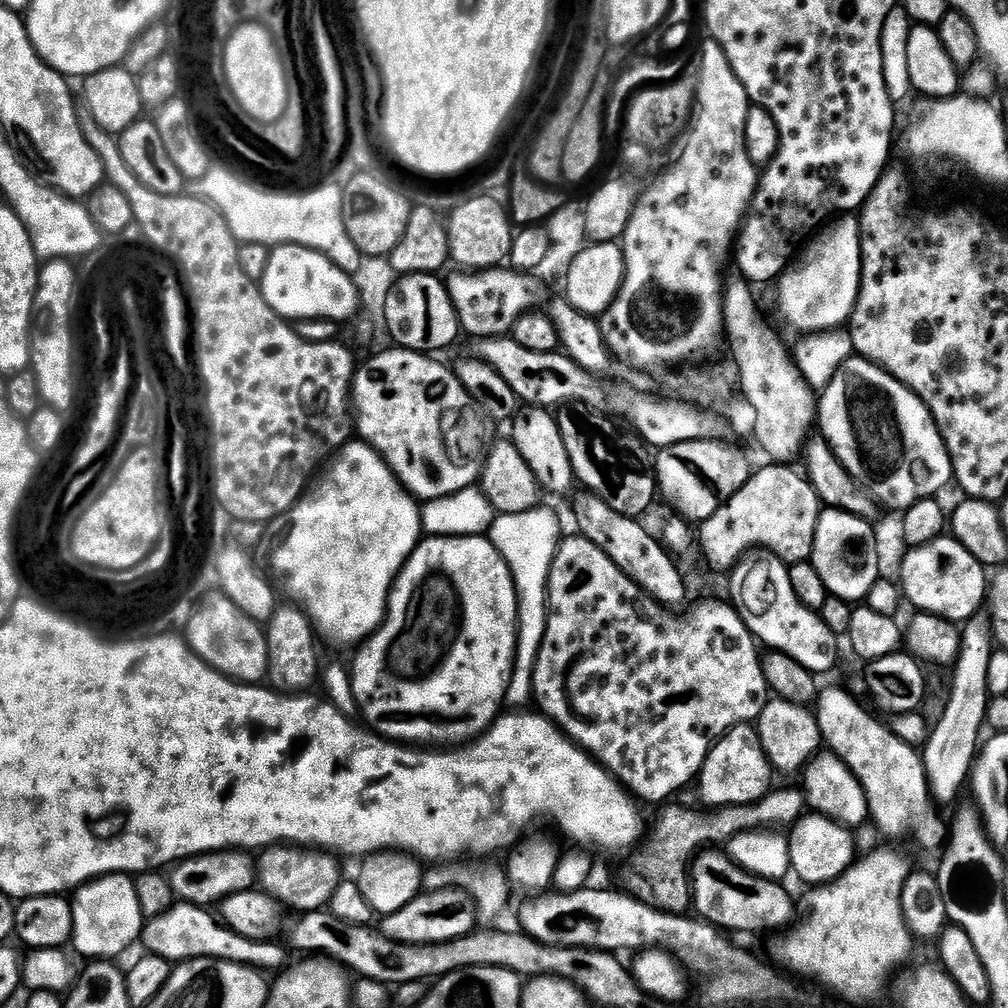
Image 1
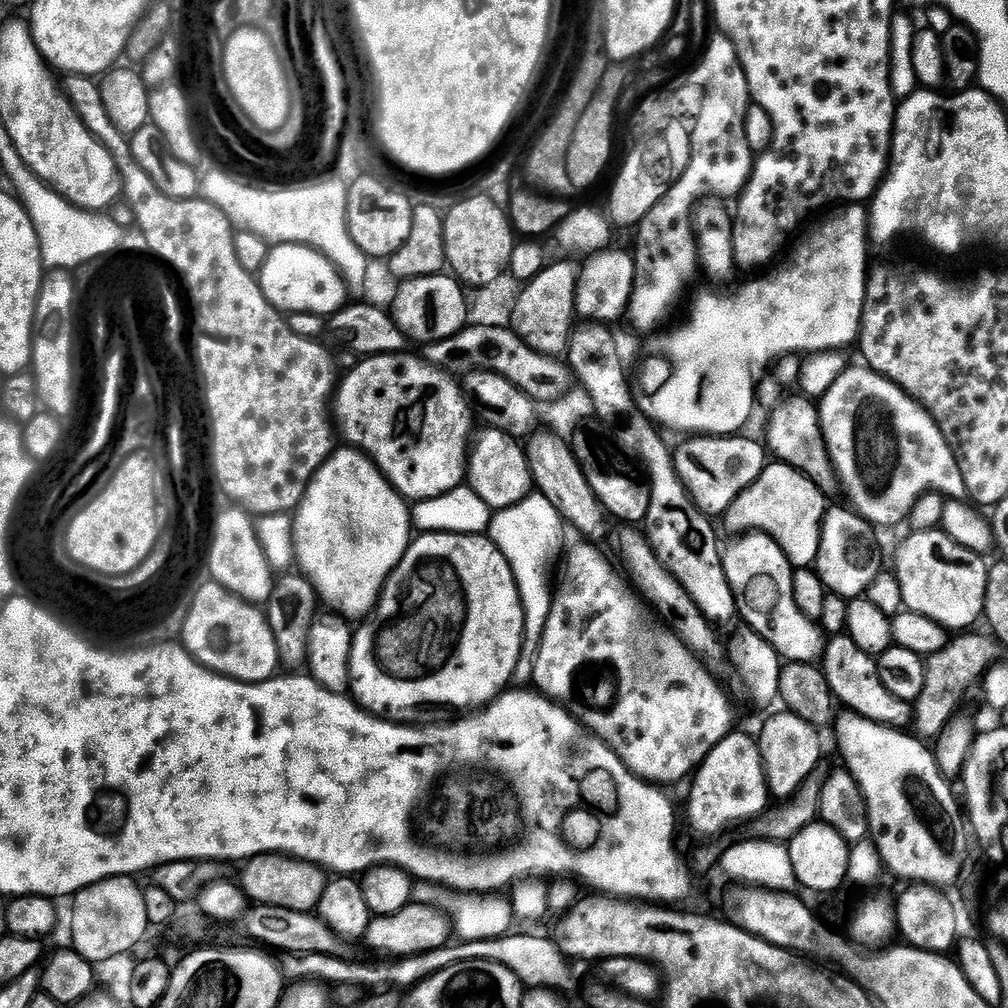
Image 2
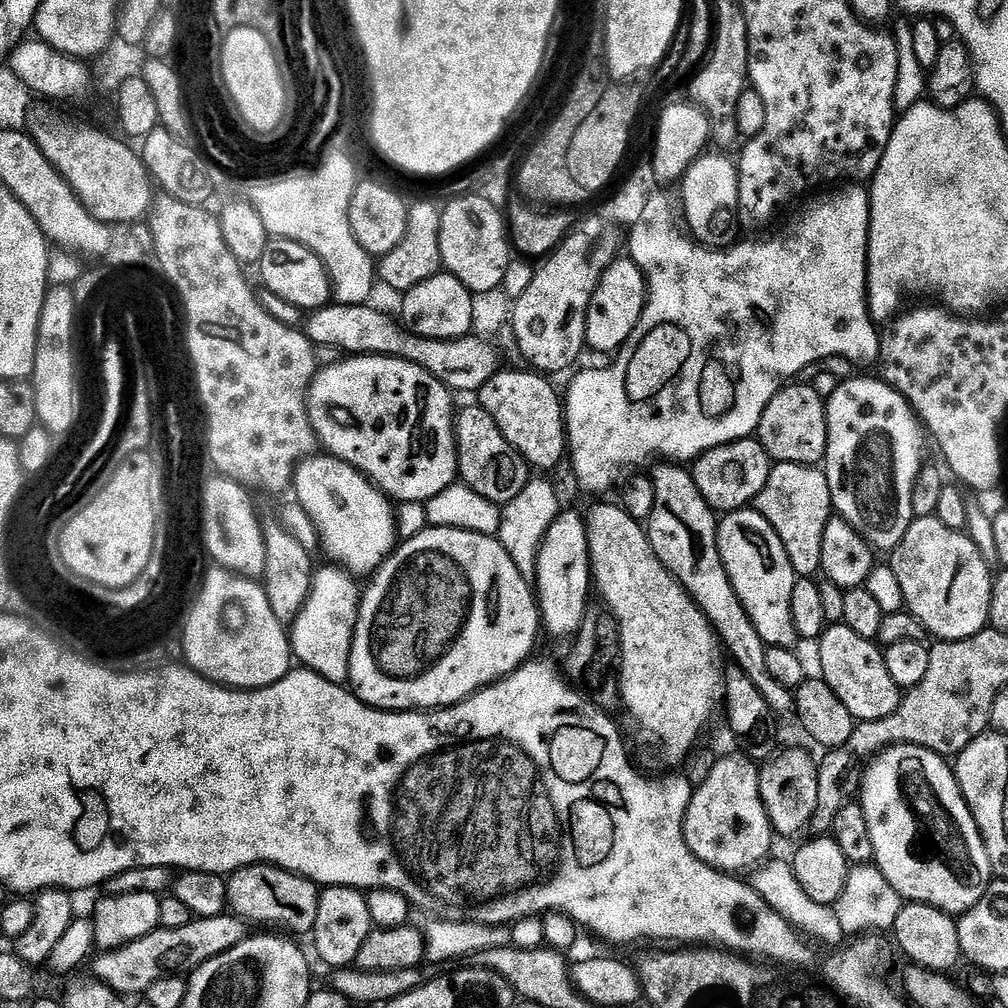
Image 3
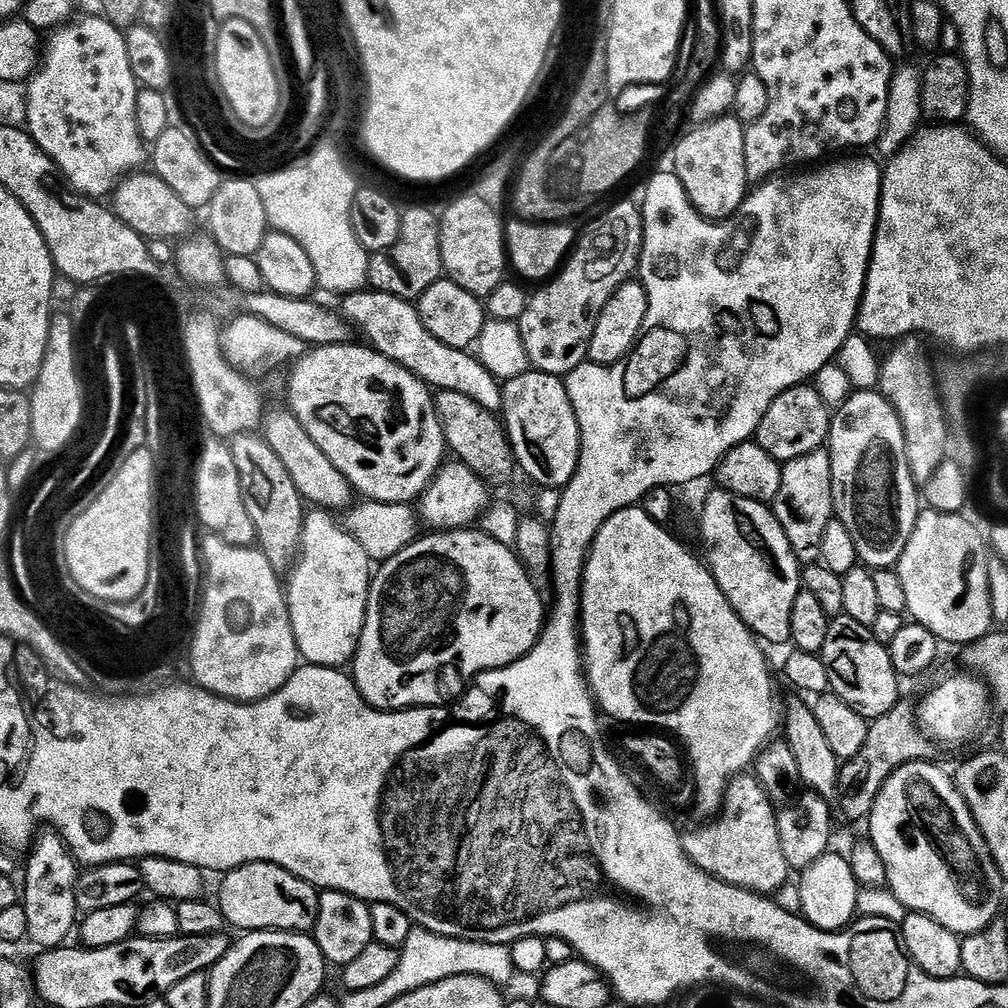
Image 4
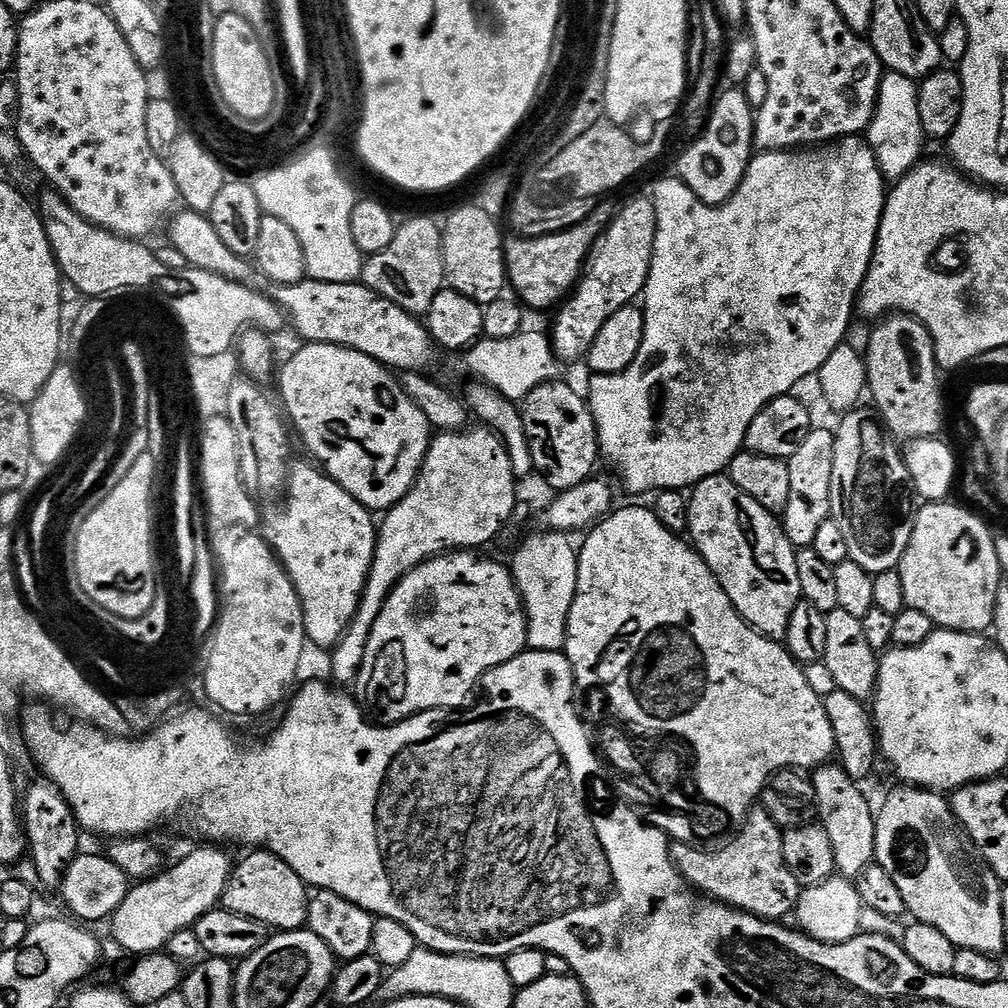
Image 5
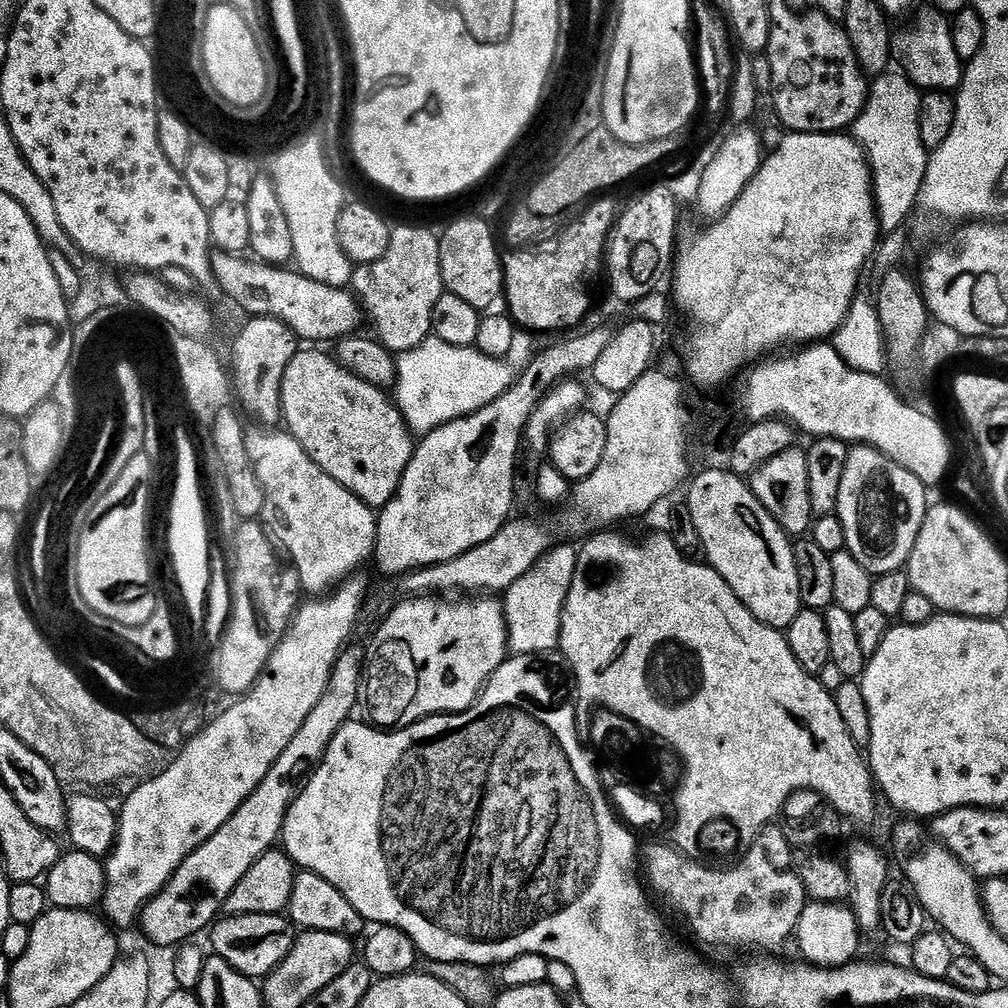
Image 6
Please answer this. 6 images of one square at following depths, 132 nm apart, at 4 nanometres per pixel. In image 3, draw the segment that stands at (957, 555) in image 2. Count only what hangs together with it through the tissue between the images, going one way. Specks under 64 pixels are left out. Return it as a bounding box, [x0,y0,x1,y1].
[890,516,994,641]

